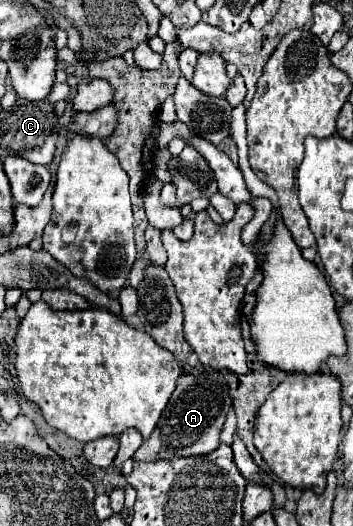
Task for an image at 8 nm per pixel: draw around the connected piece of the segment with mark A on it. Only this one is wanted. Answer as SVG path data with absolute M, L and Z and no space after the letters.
M210 370L200 376L182 374L152 436L144 440L142 448L134 454L134 460L152 462L152 460L172 460L180 456L184 458L202 456L214 452L220 444L220 432L230 408L232 398L228 394L226 378L220 372Z

